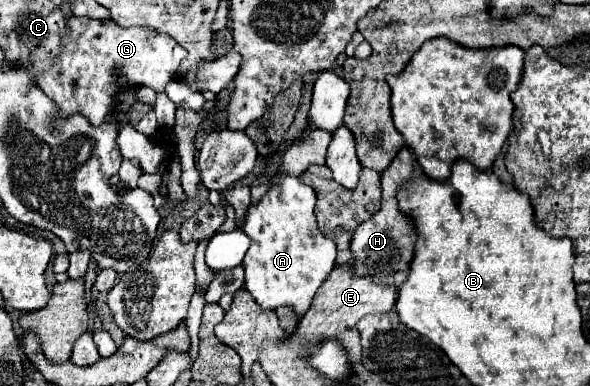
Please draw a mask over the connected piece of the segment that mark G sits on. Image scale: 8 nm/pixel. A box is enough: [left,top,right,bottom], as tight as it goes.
[38,17,188,127]

